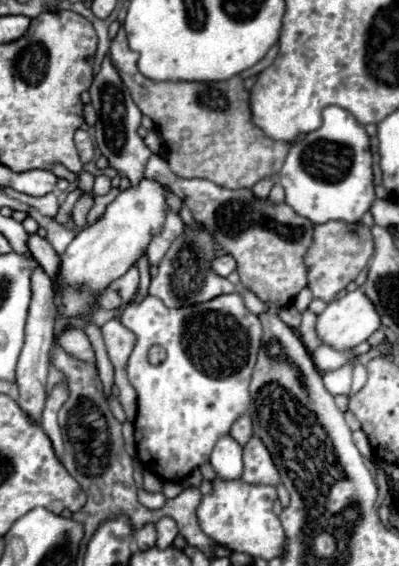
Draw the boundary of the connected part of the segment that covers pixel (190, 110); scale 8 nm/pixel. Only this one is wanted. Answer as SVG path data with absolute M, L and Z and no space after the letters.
M123 28L111 42L111 60L137 108L149 116L163 134L173 174L179 178L205 178L229 190L249 188L261 178L277 180L277 170L281 170L285 162L289 142L277 142L253 126L249 90L245 90L241 76L211 84L153 82L139 74L137 54L129 50Z

